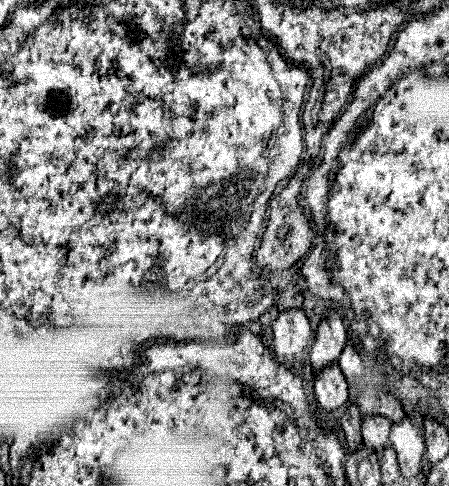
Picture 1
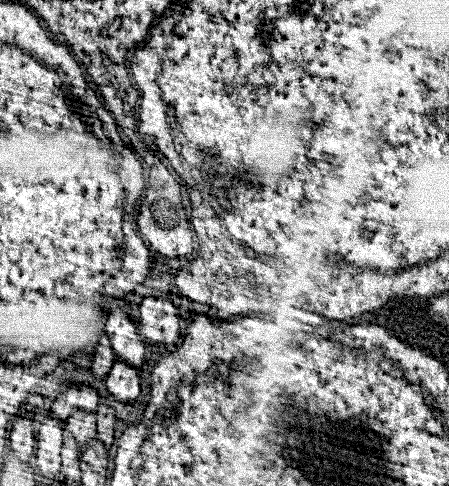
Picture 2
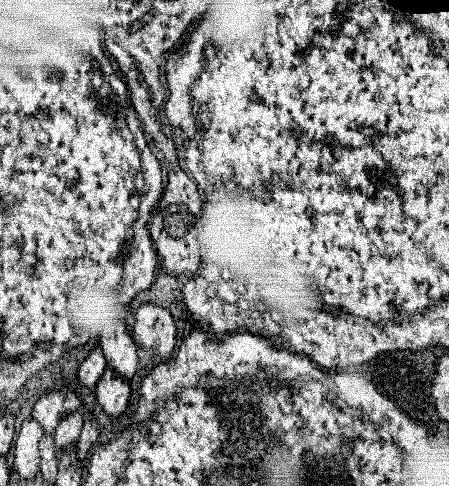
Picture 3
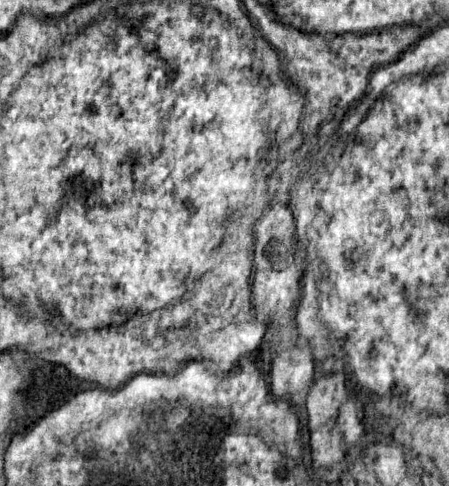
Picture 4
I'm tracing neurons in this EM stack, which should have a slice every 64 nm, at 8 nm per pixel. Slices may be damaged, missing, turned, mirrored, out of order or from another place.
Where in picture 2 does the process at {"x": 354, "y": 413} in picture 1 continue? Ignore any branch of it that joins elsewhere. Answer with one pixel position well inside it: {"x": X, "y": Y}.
{"x": 105, "y": 416}

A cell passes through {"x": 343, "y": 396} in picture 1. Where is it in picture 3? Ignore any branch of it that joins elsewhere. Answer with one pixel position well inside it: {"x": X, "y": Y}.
{"x": 112, "y": 395}

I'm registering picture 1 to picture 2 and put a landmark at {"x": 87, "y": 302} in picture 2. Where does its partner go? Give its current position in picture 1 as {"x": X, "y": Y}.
{"x": 363, "y": 319}

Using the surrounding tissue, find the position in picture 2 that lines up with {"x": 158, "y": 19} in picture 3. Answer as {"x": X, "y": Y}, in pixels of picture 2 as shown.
{"x": 122, "y": 19}

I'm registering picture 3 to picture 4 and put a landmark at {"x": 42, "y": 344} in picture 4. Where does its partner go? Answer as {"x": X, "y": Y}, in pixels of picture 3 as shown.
{"x": 405, "y": 335}

